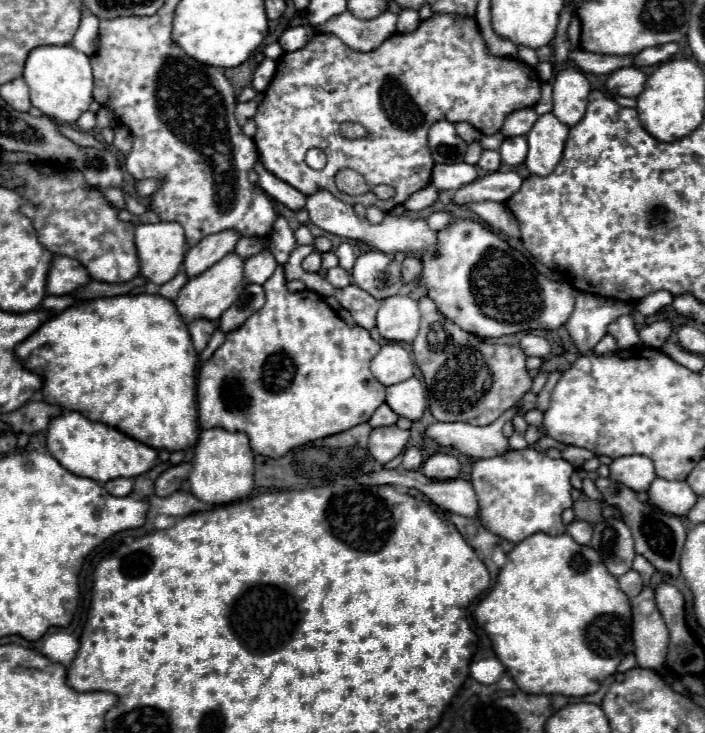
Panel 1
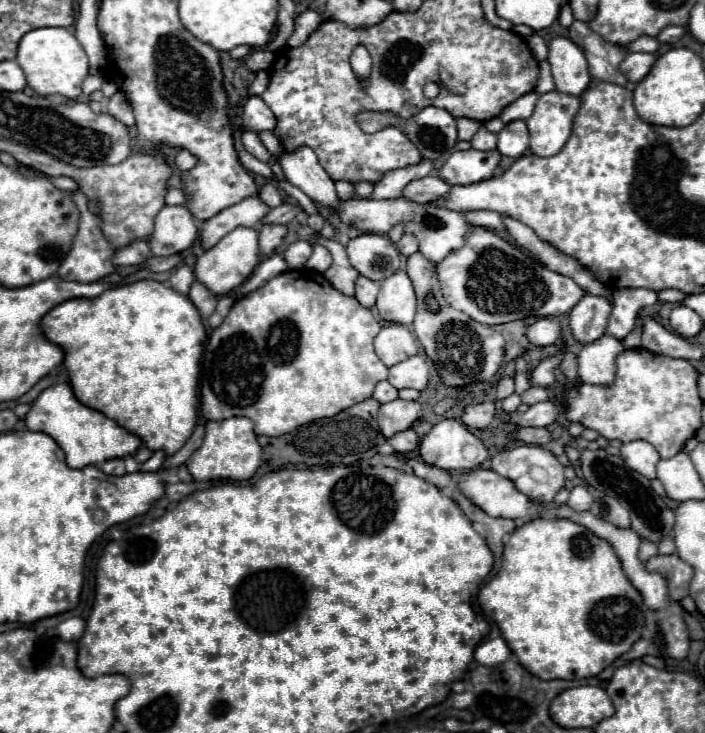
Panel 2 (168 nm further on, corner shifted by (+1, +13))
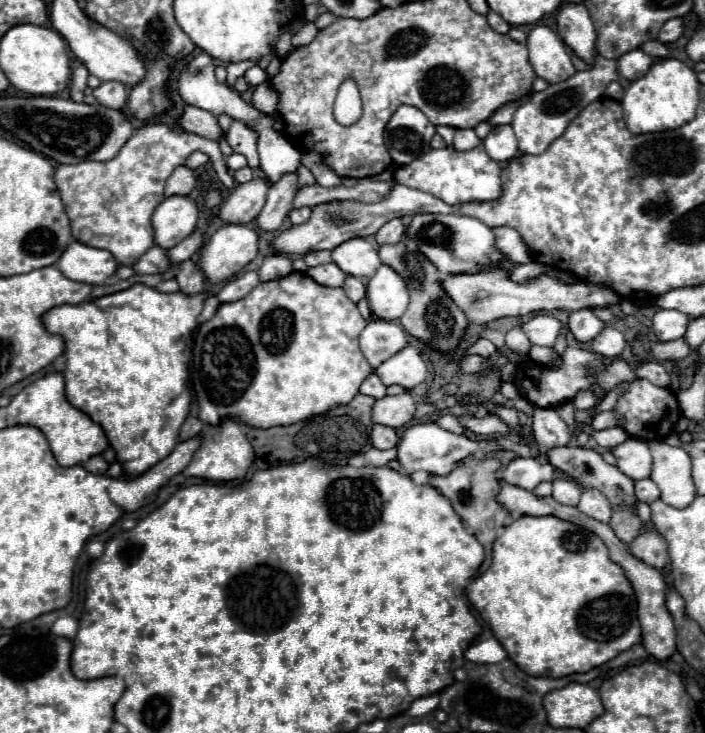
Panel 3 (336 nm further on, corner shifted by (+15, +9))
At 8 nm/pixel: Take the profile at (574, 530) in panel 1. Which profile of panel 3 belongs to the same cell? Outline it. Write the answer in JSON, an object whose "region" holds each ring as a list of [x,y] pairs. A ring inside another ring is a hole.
{"region":[[[573,479],[553,481],[553,499],[557,499],[559,503],[577,505],[579,497],[581,497],[581,487],[577,481],[573,481]]]}

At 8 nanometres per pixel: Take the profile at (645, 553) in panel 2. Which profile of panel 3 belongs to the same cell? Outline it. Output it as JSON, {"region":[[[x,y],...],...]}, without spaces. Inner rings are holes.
{"region":[[[617,507],[609,519],[609,527],[623,543],[631,543],[641,531],[641,519],[629,507]]]}

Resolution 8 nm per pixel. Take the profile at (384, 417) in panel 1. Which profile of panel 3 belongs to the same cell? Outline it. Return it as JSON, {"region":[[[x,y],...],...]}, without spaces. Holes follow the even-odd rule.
{"region":[[[371,373],[361,385],[361,393],[371,395],[375,399],[381,399],[381,397],[385,397],[385,385],[381,383],[381,379],[375,373]]]}

